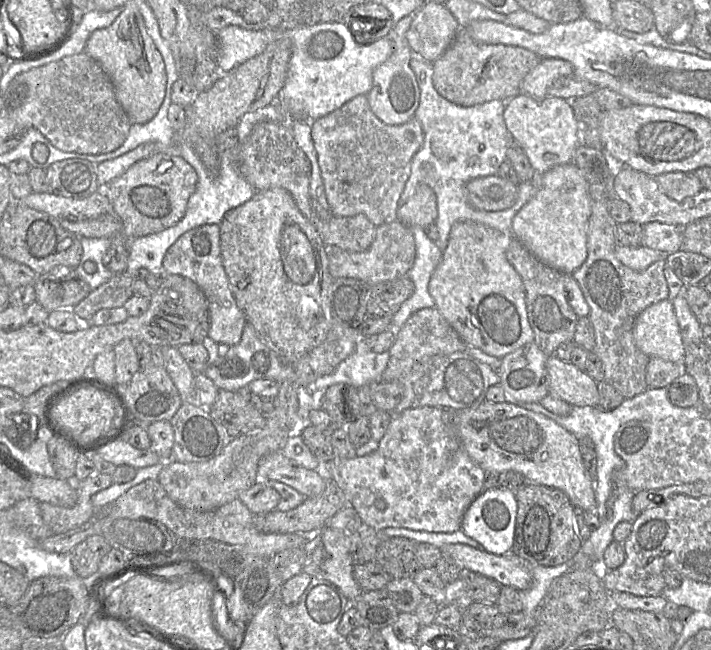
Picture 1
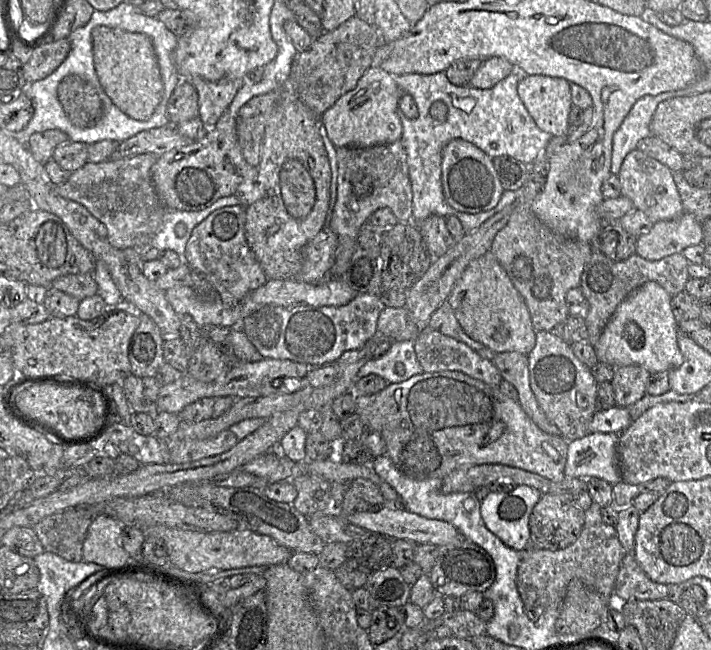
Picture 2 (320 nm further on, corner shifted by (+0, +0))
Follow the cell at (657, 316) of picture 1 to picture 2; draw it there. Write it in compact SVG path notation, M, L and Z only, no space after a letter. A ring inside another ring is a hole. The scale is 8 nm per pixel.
M646 282L629 294L618 306L606 324L594 350L598 362L613 368L640 366L651 373L671 371L683 363L683 355L678 347L679 322L672 310L672 296L657 282Z

